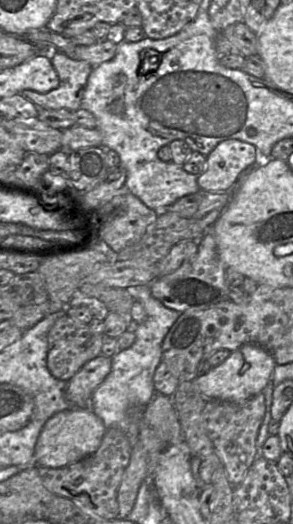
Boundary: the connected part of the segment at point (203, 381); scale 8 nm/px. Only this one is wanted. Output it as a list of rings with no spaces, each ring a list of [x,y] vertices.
[[[244,344],[231,352],[224,362],[194,379],[193,383],[208,399],[243,402],[263,391],[265,386],[271,382],[275,366],[273,356],[266,349],[255,344]]]

